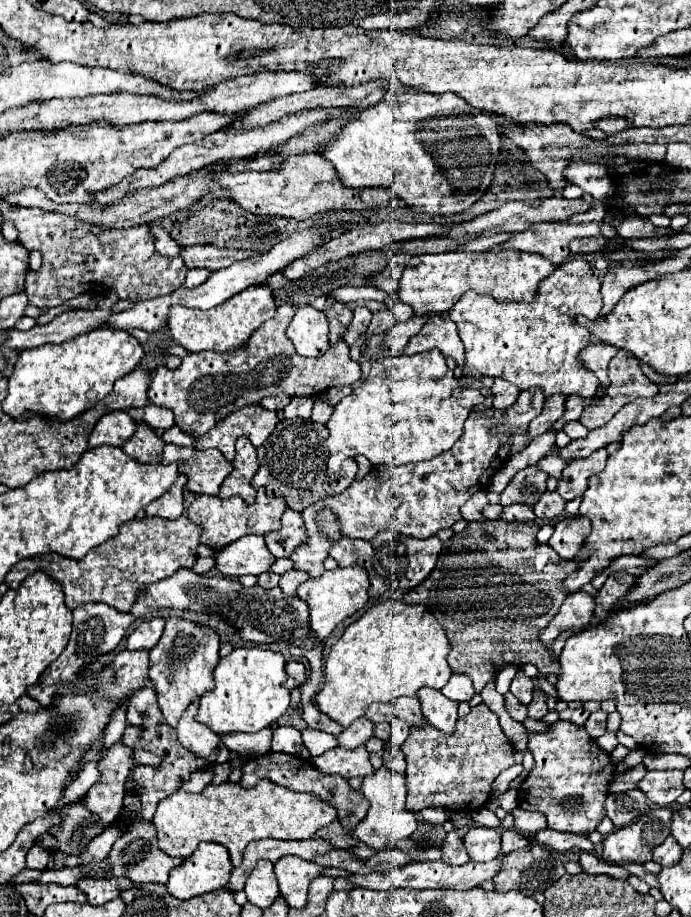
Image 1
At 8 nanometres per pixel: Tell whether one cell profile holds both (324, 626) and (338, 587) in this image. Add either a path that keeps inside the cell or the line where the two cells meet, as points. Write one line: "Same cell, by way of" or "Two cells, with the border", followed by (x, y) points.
Same cell, by way of (336, 607)

